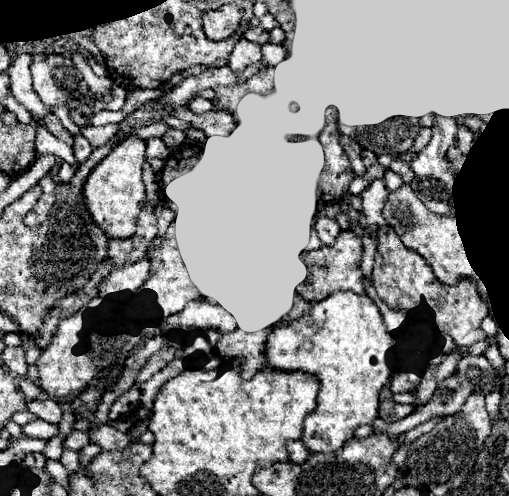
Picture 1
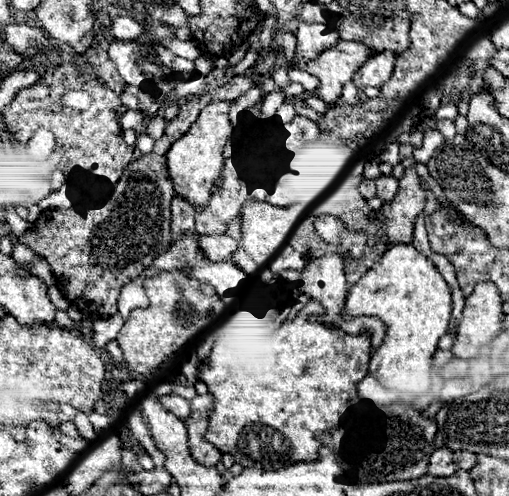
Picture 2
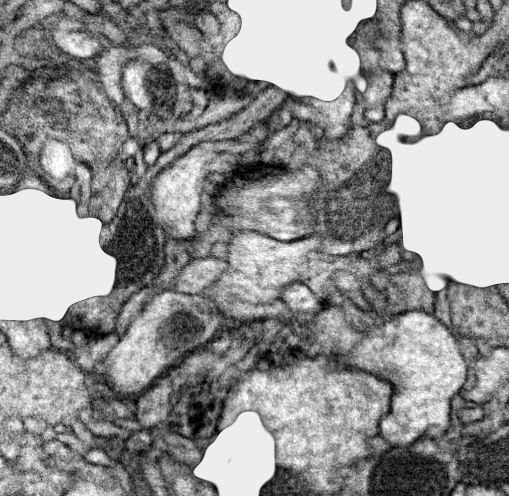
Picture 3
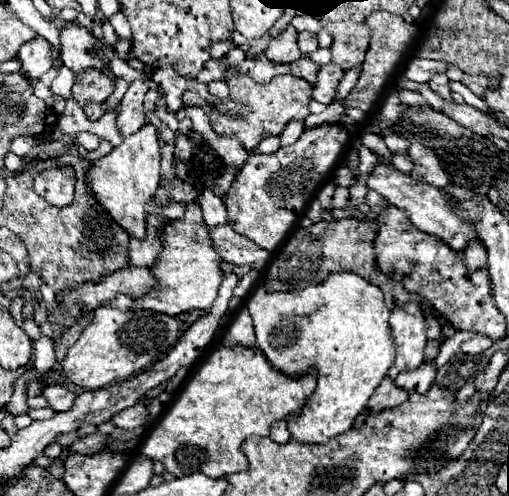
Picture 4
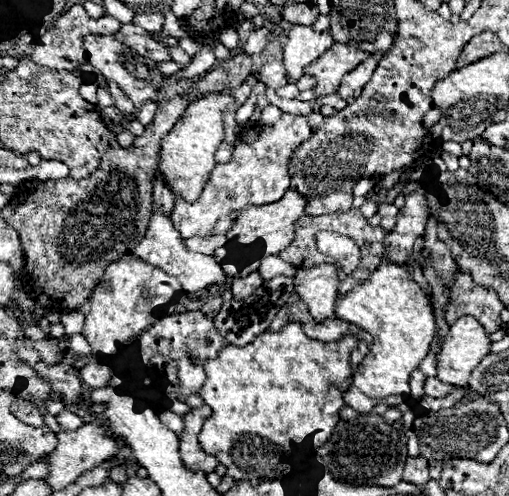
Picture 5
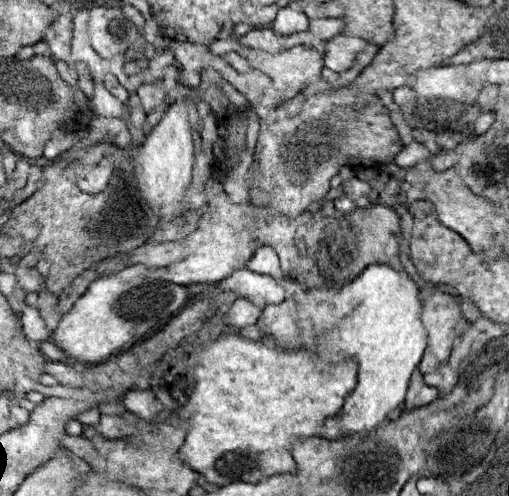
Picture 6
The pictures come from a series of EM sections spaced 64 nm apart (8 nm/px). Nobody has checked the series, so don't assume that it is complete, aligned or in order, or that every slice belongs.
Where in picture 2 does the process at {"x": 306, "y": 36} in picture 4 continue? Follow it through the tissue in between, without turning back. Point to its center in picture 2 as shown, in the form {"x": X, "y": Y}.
{"x": 311, "y": 12}

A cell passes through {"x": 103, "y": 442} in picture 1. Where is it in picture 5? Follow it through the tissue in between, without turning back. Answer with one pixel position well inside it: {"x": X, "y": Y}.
{"x": 173, "y": 422}

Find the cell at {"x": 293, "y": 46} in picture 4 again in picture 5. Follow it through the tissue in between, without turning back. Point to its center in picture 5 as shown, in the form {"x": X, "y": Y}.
{"x": 304, "y": 45}

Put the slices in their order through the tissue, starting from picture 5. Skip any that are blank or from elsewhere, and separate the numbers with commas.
5, 2, 3, 1, 6, 4

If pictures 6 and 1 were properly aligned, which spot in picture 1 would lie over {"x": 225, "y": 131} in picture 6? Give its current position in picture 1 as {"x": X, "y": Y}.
{"x": 179, "y": 163}

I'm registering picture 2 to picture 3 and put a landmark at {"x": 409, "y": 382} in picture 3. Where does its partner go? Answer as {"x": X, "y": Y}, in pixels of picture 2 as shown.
{"x": 389, "y": 334}

